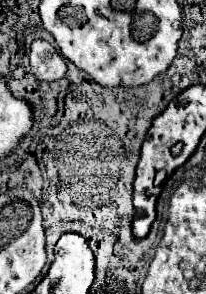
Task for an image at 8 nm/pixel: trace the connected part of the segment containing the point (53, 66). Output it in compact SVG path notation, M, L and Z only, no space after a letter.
M33 40L31 44L31 72L39 82L53 82L65 76L65 60L45 40Z

